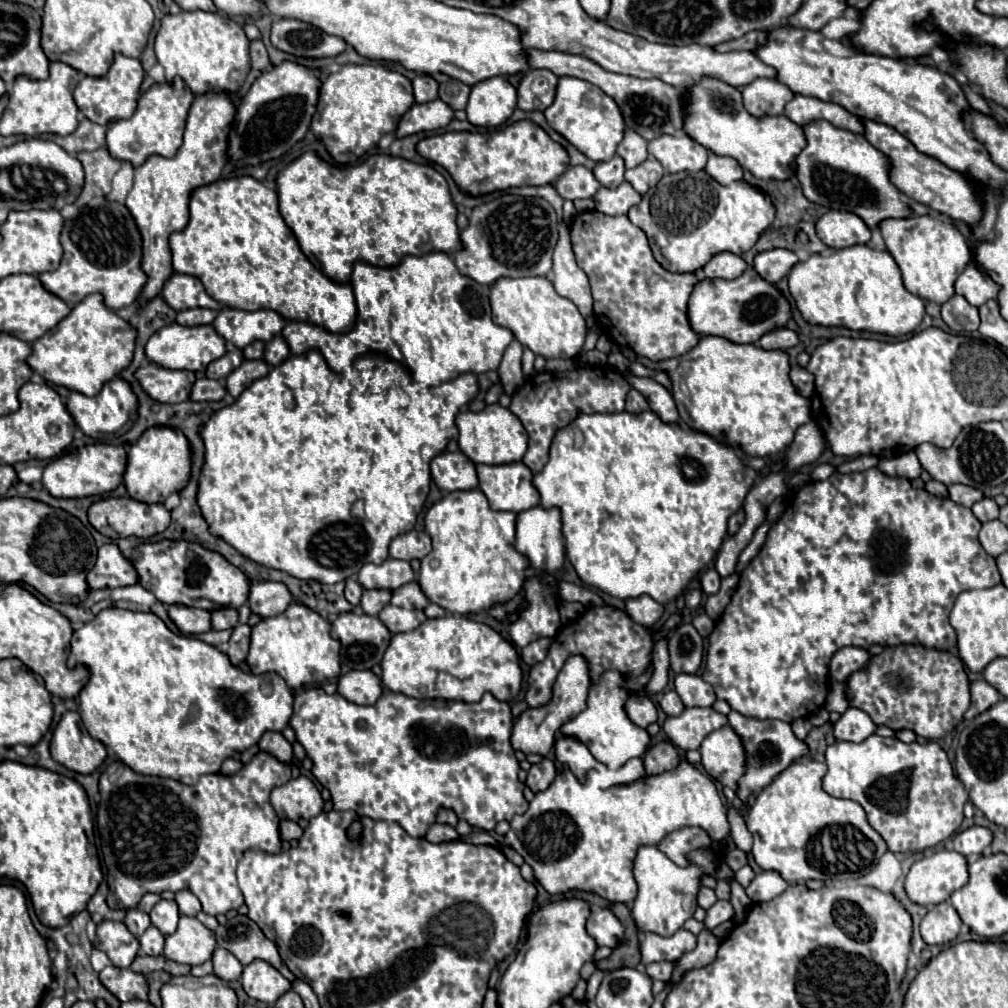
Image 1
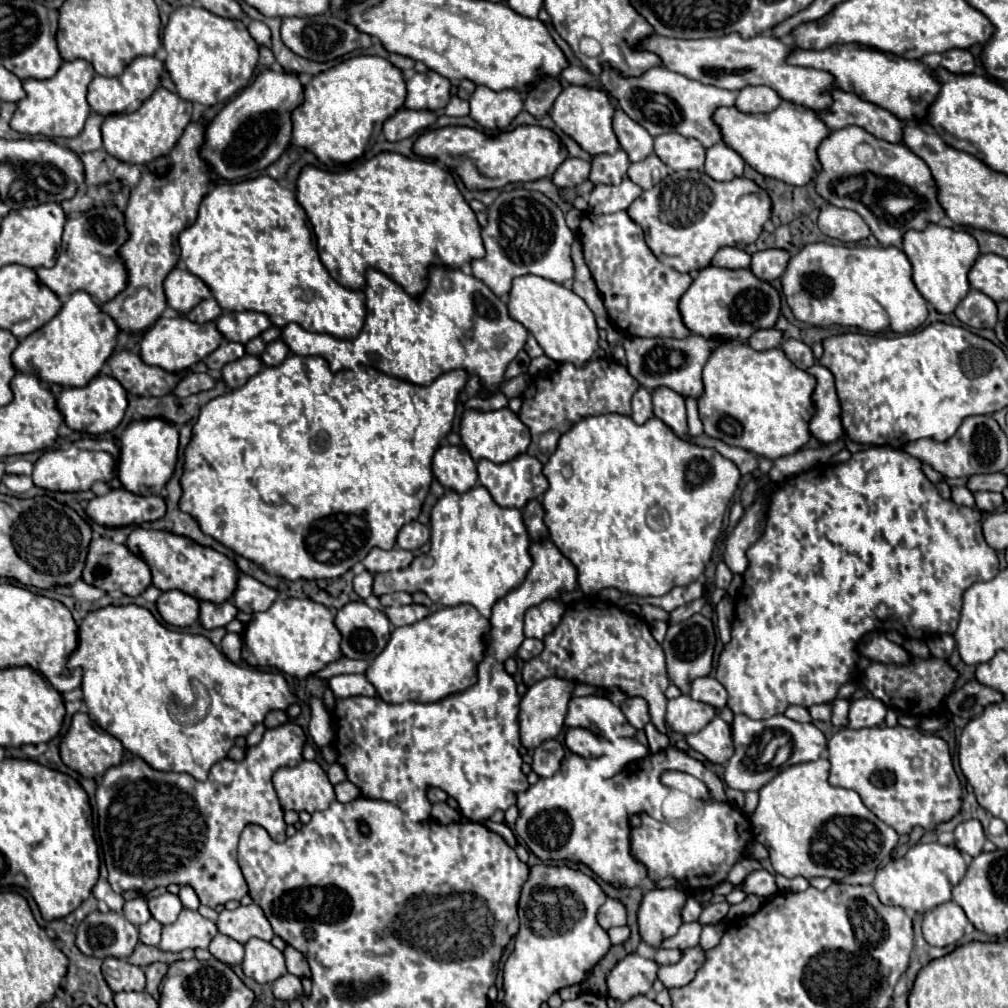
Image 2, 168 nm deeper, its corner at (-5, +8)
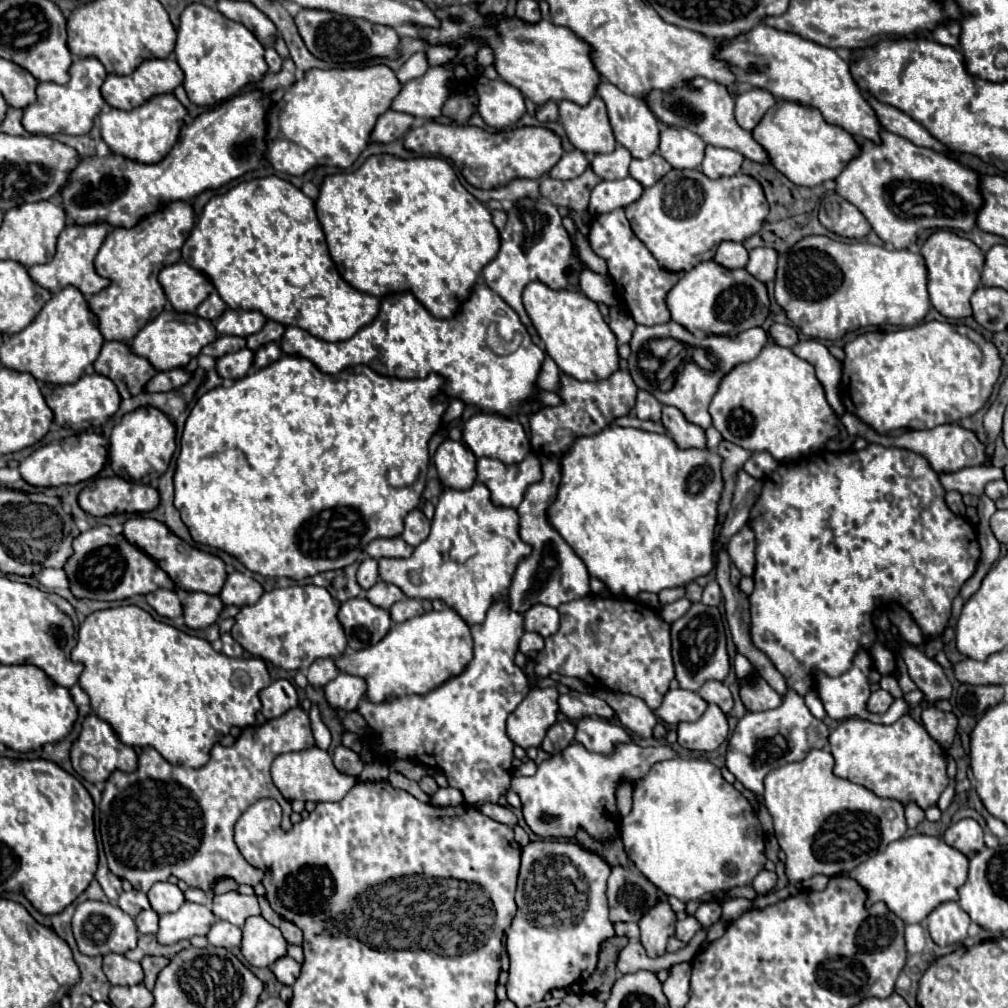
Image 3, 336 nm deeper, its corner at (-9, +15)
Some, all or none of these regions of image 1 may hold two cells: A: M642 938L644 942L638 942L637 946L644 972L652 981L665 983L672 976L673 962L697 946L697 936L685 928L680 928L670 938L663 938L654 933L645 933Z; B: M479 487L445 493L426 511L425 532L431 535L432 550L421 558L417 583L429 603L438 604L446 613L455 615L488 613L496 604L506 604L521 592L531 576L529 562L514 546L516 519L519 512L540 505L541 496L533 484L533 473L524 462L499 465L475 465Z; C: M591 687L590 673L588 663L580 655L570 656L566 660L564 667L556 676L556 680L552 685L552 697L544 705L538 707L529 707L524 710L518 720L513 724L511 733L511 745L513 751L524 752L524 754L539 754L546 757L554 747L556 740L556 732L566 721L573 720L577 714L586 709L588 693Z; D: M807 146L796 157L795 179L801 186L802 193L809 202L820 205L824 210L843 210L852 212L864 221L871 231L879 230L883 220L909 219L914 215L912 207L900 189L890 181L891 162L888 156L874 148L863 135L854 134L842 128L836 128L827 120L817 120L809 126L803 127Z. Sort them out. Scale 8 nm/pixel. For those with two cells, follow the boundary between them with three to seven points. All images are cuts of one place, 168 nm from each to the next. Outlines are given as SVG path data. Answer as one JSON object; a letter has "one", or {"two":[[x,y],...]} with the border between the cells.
{"A":{"two":[[672,963],[667,960],[661,960],[647,963],[643,966]]},"B":{"two":[[479,487],[488,504],[493,509],[513,511],[517,514]]},"C":"one","D":"one"}

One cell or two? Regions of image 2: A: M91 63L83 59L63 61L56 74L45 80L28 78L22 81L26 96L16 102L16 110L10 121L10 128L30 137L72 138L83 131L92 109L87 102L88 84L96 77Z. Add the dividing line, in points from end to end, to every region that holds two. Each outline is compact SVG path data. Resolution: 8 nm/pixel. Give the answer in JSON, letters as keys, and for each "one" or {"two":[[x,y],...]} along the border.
{"A":"one"}

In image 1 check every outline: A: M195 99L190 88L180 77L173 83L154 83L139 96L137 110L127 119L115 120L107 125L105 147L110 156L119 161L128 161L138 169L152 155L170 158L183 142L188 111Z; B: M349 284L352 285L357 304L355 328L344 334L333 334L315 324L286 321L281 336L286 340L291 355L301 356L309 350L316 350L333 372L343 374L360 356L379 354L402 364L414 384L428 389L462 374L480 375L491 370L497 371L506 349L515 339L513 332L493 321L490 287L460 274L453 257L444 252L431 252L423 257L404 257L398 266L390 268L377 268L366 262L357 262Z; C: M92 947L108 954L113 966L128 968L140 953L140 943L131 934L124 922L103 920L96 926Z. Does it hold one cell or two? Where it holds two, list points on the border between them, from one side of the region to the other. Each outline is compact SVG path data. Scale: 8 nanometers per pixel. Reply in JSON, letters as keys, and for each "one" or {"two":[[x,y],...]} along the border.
{"A":"one","B":"one","C":"one"}

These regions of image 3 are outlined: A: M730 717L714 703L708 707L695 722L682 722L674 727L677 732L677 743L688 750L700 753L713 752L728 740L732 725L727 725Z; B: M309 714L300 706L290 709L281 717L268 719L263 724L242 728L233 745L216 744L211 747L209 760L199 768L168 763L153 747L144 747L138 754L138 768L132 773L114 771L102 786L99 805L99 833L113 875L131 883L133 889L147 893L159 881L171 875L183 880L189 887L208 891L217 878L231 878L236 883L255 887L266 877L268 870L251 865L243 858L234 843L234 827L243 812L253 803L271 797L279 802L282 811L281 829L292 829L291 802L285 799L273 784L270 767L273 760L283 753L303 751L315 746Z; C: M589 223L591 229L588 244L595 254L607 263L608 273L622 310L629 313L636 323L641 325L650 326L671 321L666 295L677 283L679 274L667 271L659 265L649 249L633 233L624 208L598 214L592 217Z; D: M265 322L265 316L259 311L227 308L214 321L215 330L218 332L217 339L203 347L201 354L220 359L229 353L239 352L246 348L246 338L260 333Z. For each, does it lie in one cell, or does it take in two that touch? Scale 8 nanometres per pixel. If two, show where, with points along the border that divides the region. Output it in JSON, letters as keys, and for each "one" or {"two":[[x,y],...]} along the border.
{"A":"one","B":"one","C":"one","D":{"two":[[218,335],[229,334],[245,338]]}}

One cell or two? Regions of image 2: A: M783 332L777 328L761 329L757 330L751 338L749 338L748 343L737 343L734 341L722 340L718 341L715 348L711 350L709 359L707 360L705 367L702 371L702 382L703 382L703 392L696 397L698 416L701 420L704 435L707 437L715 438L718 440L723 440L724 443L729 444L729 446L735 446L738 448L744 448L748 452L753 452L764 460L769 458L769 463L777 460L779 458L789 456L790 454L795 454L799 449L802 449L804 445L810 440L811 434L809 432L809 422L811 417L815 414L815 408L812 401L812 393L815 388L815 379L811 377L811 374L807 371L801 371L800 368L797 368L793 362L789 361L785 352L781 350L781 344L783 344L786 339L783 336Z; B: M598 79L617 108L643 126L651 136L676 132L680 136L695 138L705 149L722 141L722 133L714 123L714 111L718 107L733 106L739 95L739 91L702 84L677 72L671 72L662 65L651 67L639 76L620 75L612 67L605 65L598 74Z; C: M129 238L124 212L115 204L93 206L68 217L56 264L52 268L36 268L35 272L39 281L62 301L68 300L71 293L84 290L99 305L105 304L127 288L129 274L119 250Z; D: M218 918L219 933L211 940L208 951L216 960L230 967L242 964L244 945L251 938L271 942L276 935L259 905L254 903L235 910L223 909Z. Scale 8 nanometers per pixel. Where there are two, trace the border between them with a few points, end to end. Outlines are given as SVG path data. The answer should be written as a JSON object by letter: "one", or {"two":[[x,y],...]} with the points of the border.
{"A":{"two":[[747,343],[756,350],[775,346],[779,347]]},"B":"one","C":"one","D":{"two":[[219,933],[228,935],[243,945]]}}

